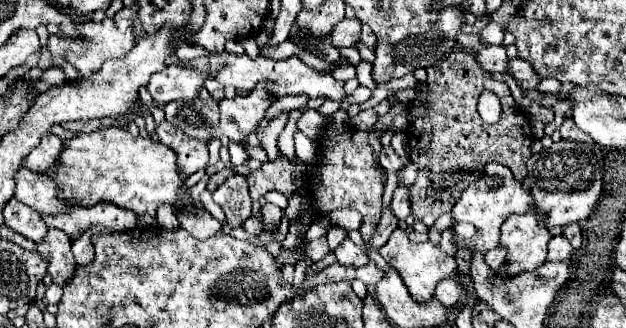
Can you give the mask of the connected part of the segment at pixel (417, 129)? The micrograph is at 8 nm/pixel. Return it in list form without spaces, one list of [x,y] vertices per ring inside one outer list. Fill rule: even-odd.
[[[454,49],[448,59],[436,61],[426,71],[428,115],[424,119],[412,119],[404,133],[408,157],[418,165],[418,177],[414,185],[410,185],[412,215],[432,227],[442,213],[452,209],[452,203],[456,203],[464,187],[484,173],[488,163],[502,163],[514,171],[516,179],[524,179],[526,161],[532,155],[532,121],[522,115],[518,105],[512,107],[514,99],[508,85],[496,81],[488,71],[484,71],[468,51]],[[486,89],[494,91],[500,101],[508,103],[508,107],[502,107],[500,121],[494,125],[486,125],[476,111],[478,97]]]

